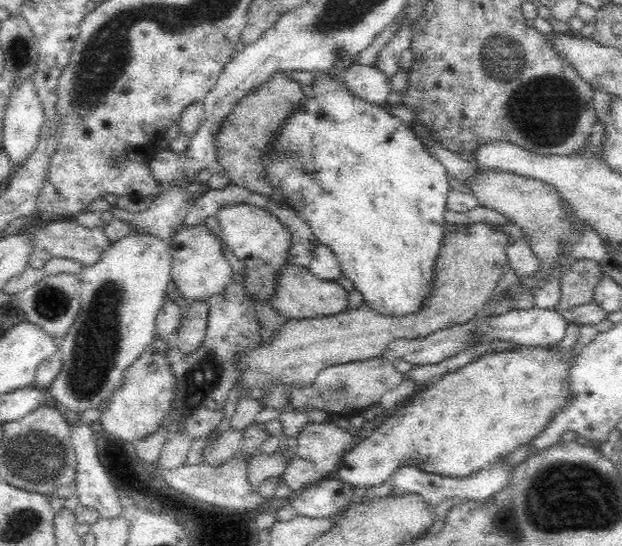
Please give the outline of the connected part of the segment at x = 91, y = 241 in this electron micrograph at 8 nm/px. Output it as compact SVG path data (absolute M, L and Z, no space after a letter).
M59 220L49 223L43 222L35 231L33 249L28 261L28 266L41 269L41 266L52 257L57 259L73 259L84 267L97 263L106 249L111 247L109 236L105 235L103 226L85 227L73 220Z

